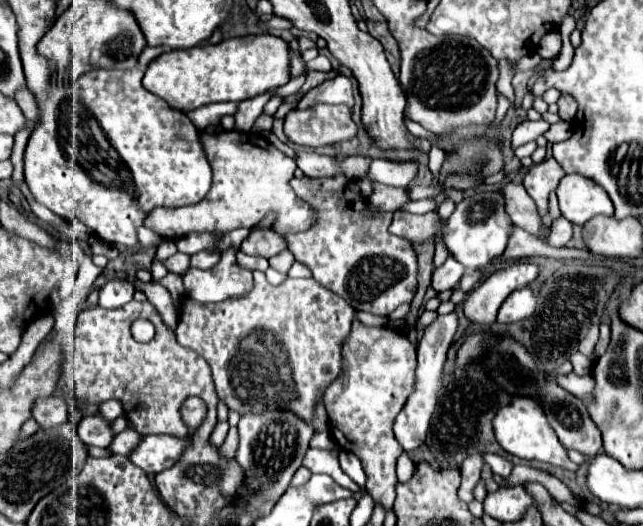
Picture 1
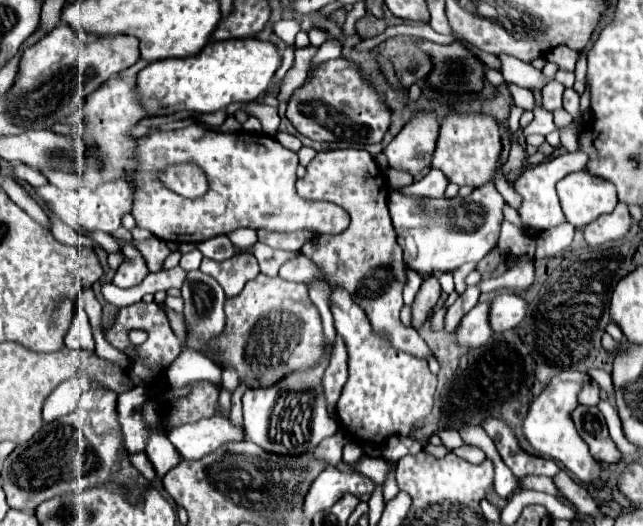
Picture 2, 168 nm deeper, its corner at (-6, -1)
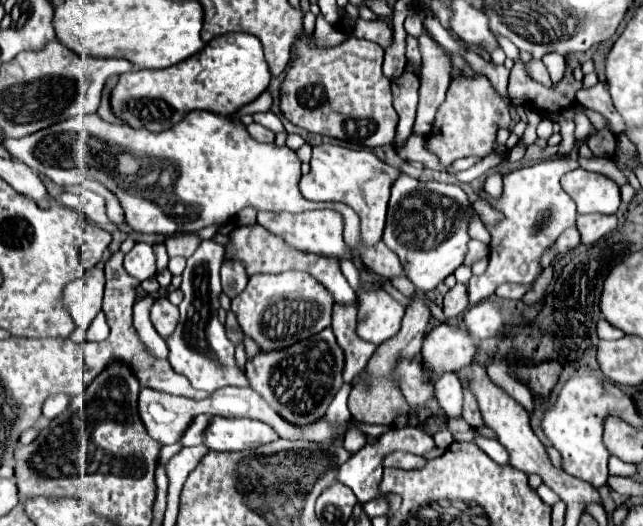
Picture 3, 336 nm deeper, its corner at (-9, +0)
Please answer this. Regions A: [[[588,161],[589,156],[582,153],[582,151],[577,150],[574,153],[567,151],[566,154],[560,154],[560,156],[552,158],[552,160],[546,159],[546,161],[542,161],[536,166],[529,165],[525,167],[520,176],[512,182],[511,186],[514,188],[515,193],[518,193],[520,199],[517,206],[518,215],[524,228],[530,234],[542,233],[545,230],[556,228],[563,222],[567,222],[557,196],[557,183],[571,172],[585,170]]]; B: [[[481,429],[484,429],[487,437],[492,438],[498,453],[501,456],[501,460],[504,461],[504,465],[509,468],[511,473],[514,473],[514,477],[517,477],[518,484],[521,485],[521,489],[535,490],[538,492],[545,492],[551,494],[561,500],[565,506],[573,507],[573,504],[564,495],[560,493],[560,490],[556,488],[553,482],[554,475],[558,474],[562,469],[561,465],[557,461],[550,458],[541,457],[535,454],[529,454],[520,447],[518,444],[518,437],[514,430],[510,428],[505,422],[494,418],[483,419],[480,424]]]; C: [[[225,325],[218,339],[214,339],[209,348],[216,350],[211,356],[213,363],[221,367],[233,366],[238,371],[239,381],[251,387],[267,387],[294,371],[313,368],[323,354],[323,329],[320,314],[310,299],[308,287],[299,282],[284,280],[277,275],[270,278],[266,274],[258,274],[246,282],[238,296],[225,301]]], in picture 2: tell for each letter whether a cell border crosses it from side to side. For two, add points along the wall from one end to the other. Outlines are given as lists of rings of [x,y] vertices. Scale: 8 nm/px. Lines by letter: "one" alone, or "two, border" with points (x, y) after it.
A: one
B: two, border (518, 479), (529, 474), (548, 475), (552, 479)
C: one

